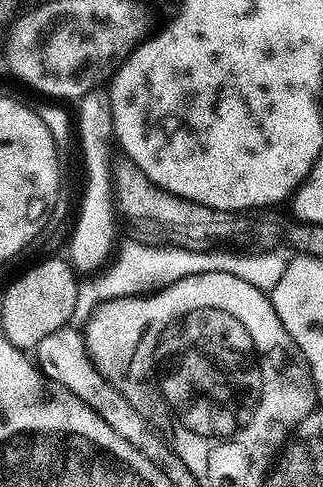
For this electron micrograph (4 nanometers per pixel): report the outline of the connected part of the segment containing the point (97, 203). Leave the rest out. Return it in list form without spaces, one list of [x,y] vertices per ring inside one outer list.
[[[96,89],[85,93],[82,99],[78,100],[77,107],[79,107],[79,119],[77,115],[77,139],[79,135],[79,147],[83,150],[83,167],[87,170],[87,188],[83,191],[83,204],[79,207],[79,216],[75,219],[75,228],[71,231],[71,255],[69,254],[69,262],[76,272],[83,273],[83,271],[95,271],[107,258],[111,255],[111,250],[116,250],[115,238],[119,235],[119,227],[115,224],[115,215],[117,219],[117,198],[115,195],[115,185],[113,182],[113,162],[111,163],[111,147],[113,151],[113,140],[115,139],[115,130],[113,129],[113,113],[111,112],[111,93],[107,89]]]

